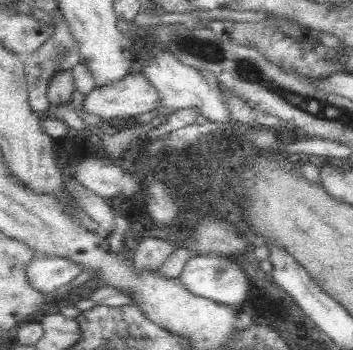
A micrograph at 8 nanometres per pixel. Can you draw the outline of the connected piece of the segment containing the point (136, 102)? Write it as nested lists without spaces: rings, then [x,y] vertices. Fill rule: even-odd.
[[[142,73],[128,74],[109,86],[95,86],[83,99],[82,109],[113,122],[115,118],[133,118],[145,112],[156,115],[161,99],[157,89]]]

